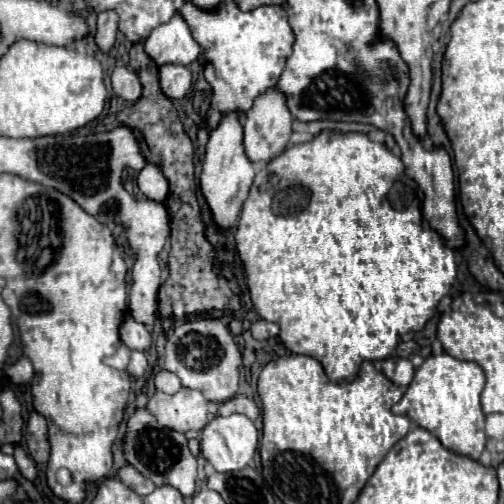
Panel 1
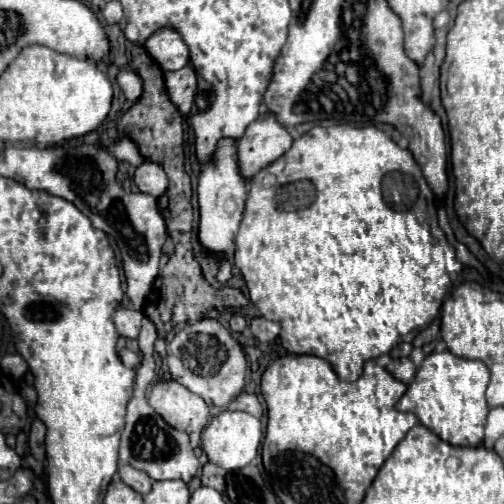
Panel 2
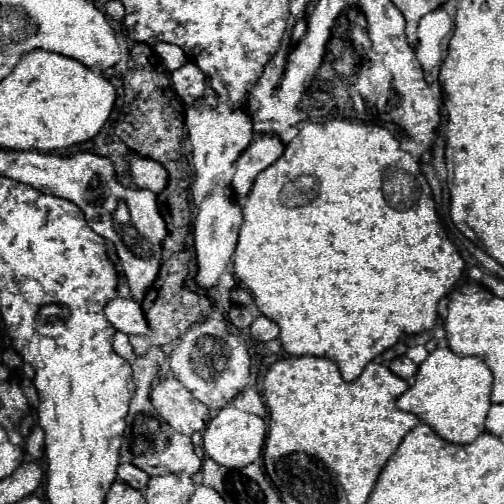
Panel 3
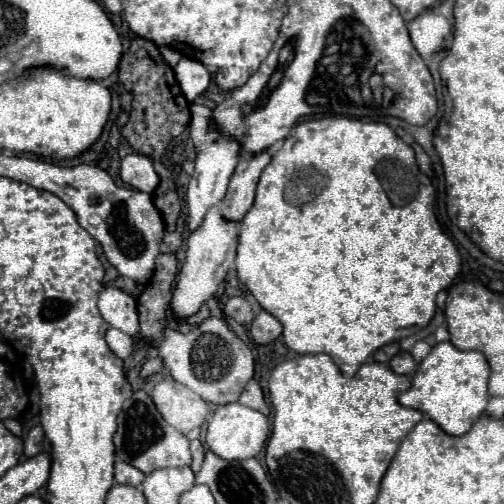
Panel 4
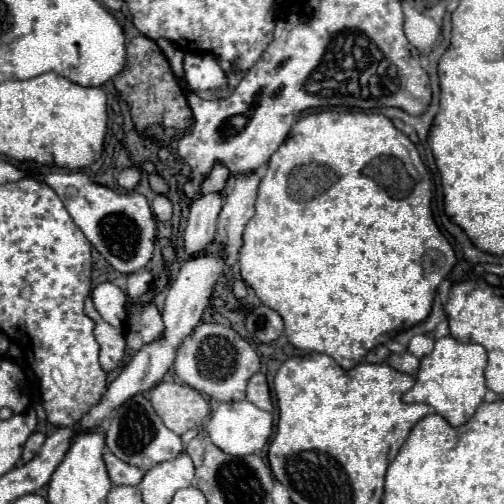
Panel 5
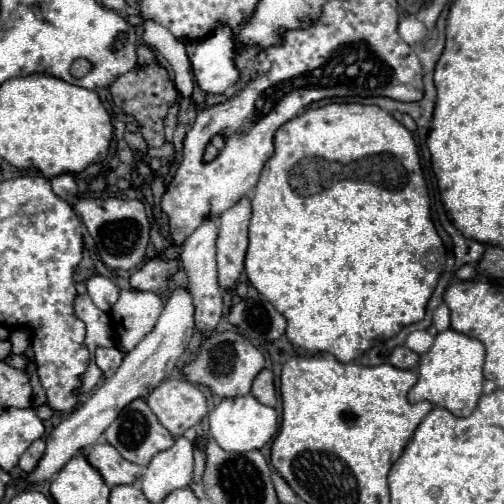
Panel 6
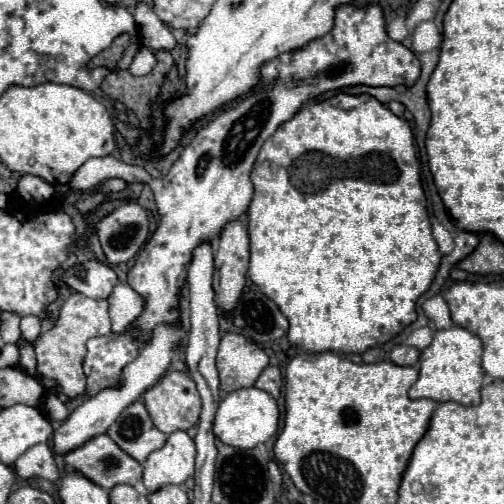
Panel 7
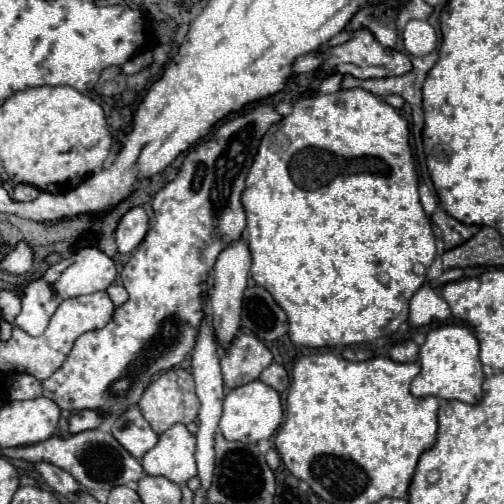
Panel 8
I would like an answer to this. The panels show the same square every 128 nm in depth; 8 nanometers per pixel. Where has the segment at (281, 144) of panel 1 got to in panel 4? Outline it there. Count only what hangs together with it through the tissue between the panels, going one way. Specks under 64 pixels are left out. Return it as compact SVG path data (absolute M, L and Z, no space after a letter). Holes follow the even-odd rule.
M266 150L260 154L254 154L252 158L240 158L232 174L232 180L228 184L228 192L224 200L218 204L224 218L240 222L242 216L252 208L260 174L268 166L270 160L272 158Z

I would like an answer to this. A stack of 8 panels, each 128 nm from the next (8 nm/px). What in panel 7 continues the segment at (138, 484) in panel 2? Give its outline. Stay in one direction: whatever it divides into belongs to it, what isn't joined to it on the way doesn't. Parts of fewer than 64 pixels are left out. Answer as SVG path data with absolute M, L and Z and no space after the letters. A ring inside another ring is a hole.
M100 434L88 440L82 448L64 456L68 470L78 470L92 482L110 490L116 484L134 486L142 480L142 466L108 436Z

